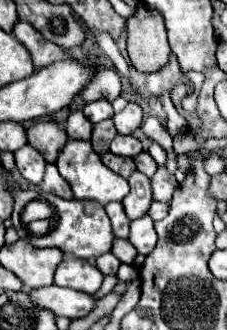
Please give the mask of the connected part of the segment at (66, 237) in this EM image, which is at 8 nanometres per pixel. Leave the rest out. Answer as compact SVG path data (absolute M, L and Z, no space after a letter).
M50 193L41 194L40 198L50 202L50 206L54 208L54 214L50 220L50 230L40 238L28 238L28 230L18 226L20 238L28 240L36 248L60 248L64 254L72 254L82 260L94 260L94 258L111 251L114 234L111 222L104 212L104 206L100 206L98 202L92 202L94 212L86 214L86 204L90 204L88 200L84 200L84 202L70 200L68 202L68 200L60 200L58 196Z

